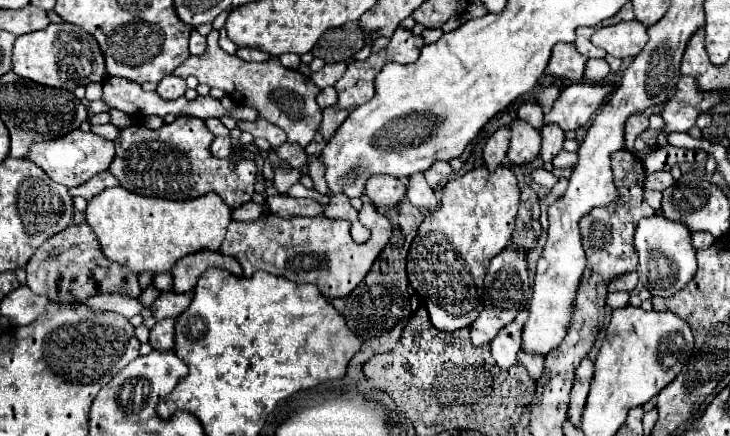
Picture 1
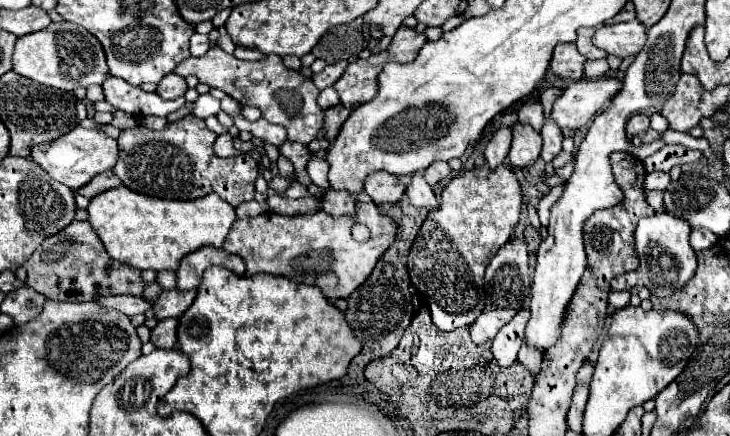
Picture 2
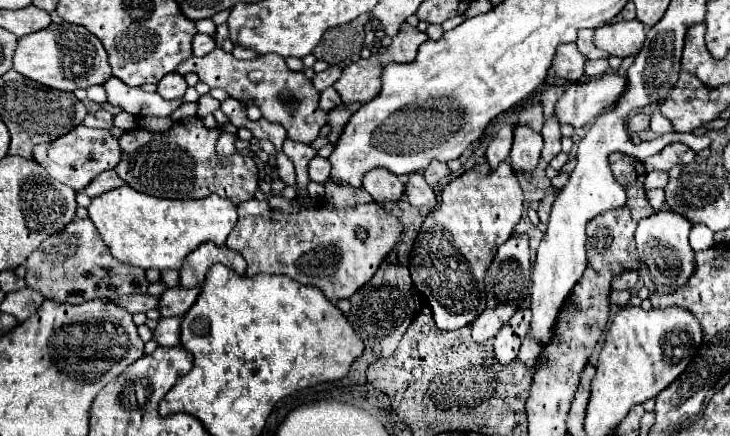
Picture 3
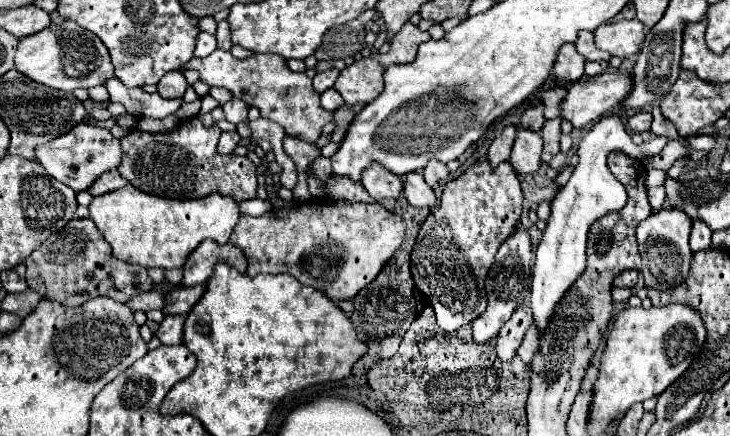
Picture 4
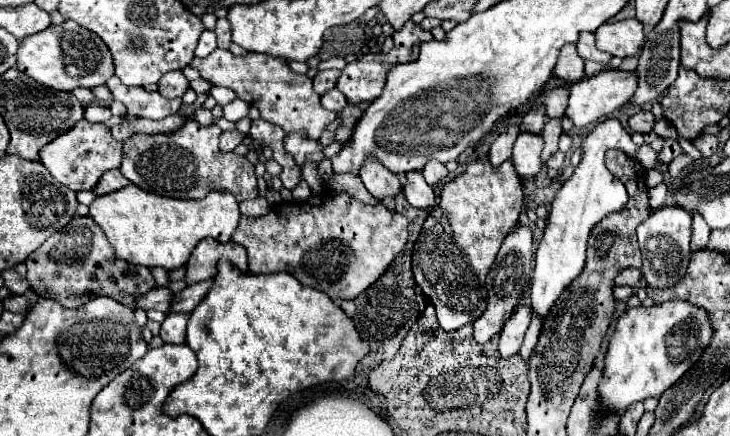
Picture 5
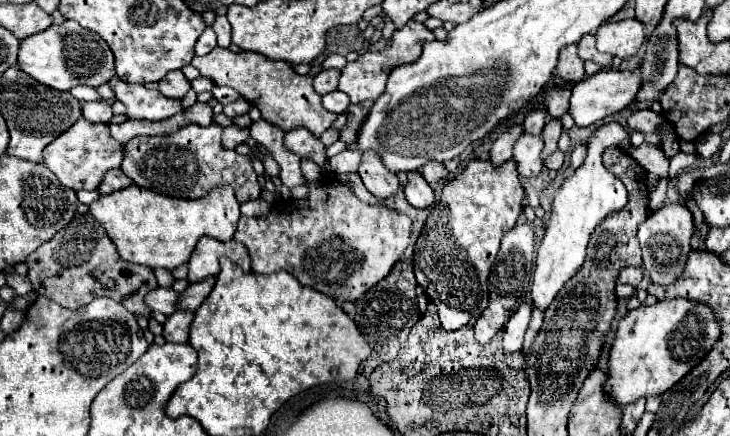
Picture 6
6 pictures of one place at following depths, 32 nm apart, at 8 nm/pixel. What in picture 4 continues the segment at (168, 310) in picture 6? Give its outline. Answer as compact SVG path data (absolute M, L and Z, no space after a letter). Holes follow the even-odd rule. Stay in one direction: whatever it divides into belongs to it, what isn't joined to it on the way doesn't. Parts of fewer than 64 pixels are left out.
M150 290L150 292L144 292L140 296L134 296L128 304L128 308L132 308L134 312L136 310L142 310L142 312L148 312L148 310L162 310L164 308L164 292L156 292L156 290Z

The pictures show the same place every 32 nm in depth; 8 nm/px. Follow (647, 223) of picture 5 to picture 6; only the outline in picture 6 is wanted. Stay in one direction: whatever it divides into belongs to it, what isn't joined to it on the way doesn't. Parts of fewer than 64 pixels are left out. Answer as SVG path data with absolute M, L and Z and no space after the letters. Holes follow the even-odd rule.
M666 204L660 210L652 212L648 220L638 228L638 240L642 248L642 258L644 258L644 268L646 276L654 284L674 284L676 276L684 270L684 264L688 260L690 252L690 236L694 230L694 218L692 212L684 204Z

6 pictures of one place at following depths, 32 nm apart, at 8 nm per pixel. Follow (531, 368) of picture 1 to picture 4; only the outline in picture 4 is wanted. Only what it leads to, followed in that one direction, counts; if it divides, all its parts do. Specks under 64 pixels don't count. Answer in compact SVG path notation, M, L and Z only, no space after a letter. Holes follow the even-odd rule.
M532 324L532 326L528 328L528 332L526 332L526 336L524 336L524 342L522 342L520 350L518 350L518 356L520 356L526 364L532 362L532 356L534 356L536 350L538 350L538 340L540 340L538 330L536 330L536 326Z

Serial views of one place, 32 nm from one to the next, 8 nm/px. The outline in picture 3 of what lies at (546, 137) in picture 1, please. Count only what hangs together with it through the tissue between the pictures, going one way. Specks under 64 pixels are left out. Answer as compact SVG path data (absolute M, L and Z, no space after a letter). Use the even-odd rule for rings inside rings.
M550 118L544 122L544 128L542 128L542 138L544 138L544 148L542 148L542 160L544 162L550 162L558 152L560 152L560 122L558 118Z

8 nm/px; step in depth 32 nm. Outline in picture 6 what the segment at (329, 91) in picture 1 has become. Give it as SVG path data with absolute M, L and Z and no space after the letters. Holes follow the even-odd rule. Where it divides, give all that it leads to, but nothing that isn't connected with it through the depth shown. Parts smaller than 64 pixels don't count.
M336 90L336 92L326 94L326 96L322 98L322 104L324 104L326 110L330 110L330 112L334 112L334 114L342 114L342 112L346 112L346 108L348 108L348 104L350 104L350 98L348 98L344 92Z

